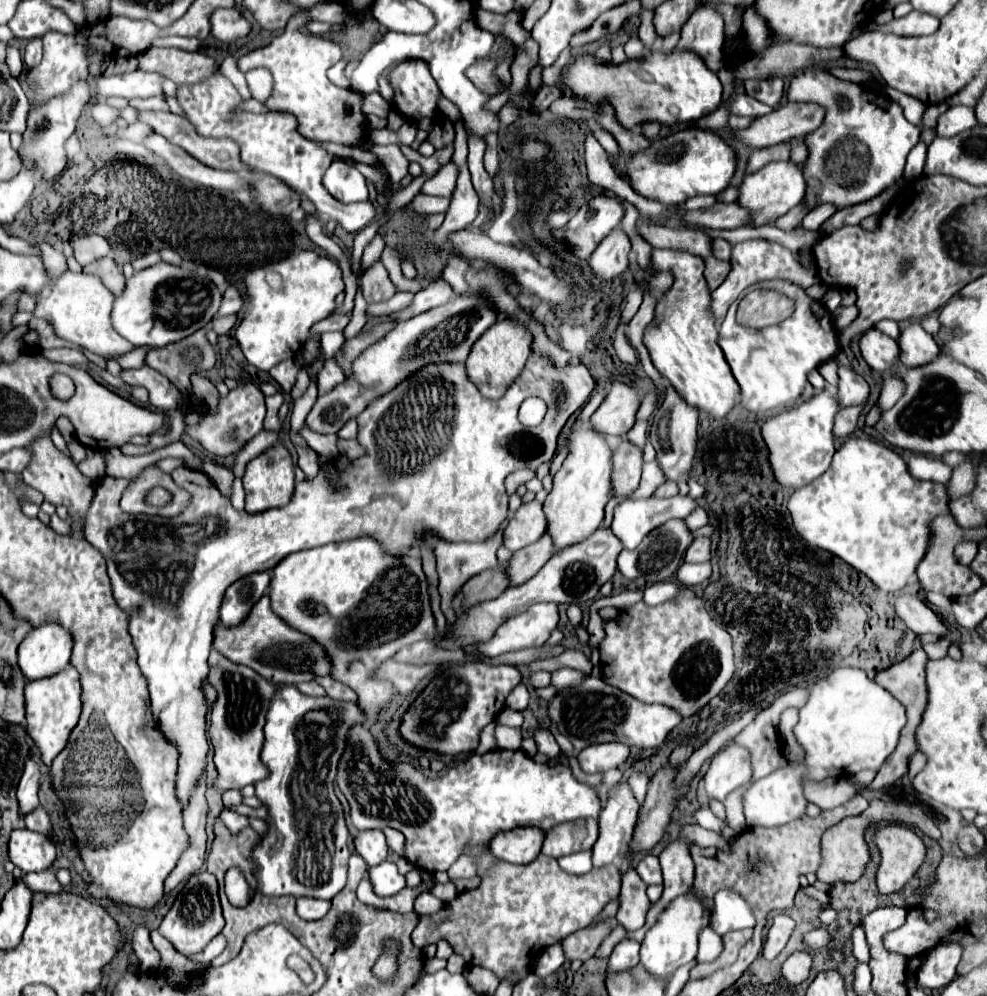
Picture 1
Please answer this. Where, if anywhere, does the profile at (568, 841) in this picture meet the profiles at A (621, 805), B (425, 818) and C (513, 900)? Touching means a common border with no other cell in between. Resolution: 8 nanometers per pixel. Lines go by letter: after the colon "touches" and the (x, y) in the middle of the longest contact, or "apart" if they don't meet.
A: touches (598, 834)
B: touches (572, 821)
C: touches (548, 855)

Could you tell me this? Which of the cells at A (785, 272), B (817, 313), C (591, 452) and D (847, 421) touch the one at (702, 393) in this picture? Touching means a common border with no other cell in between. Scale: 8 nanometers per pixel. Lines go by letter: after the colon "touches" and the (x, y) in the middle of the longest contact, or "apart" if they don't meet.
A: touches (710, 310)
B: touches (727, 362)
C: apart
D: apart

